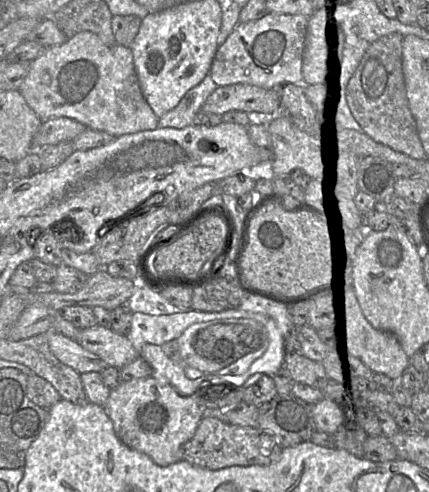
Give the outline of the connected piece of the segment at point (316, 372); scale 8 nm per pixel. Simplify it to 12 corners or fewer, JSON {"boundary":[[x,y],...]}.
{"boundary":[[285,354],[294,383],[321,389],[328,378],[319,362]]}

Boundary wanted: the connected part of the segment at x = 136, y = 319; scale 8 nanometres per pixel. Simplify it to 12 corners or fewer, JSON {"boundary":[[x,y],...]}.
{"boundary":[[231,309],[170,315],[132,314],[127,337],[140,356],[144,344],[177,340],[192,324],[221,318],[262,321]]}

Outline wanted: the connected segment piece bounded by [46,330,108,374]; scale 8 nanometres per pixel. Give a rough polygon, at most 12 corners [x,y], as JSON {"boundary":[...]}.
{"boundary":[[46,332],[50,350],[79,374],[108,365],[75,339]]}

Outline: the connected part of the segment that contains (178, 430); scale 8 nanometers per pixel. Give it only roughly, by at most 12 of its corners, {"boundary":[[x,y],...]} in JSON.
{"boundary":[[156,375],[122,381],[103,407],[116,436],[157,465],[182,460],[199,398]]}

